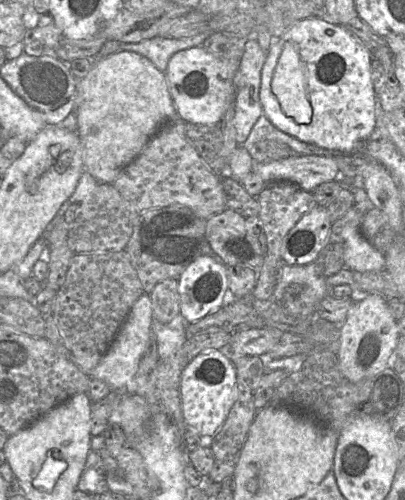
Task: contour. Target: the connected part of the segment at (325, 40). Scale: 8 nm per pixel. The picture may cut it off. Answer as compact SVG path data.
M325 16L296 21L267 51L259 90L263 114L277 129L302 142L355 154L377 126L377 97L371 80L371 63L371 51L346 27L330 22Z

